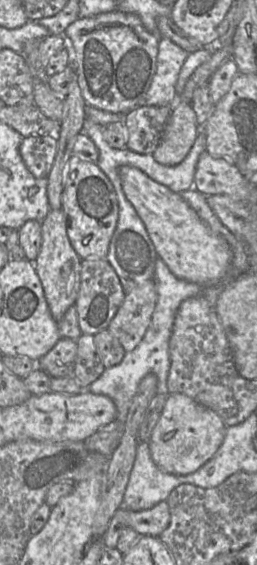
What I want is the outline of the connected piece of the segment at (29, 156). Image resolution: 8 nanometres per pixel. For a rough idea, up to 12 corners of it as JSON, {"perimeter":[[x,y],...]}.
{"perimeter":[[57,135],[23,137],[20,156],[35,178],[47,178]]}

